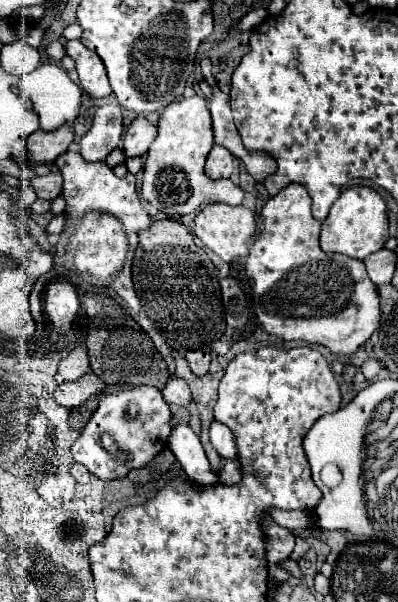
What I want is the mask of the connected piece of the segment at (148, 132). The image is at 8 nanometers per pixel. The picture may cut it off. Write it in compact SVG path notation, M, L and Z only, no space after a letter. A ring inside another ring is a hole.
M136 117L124 135L124 153L126 157L144 155L152 141L156 139L156 125L152 125L146 117Z

